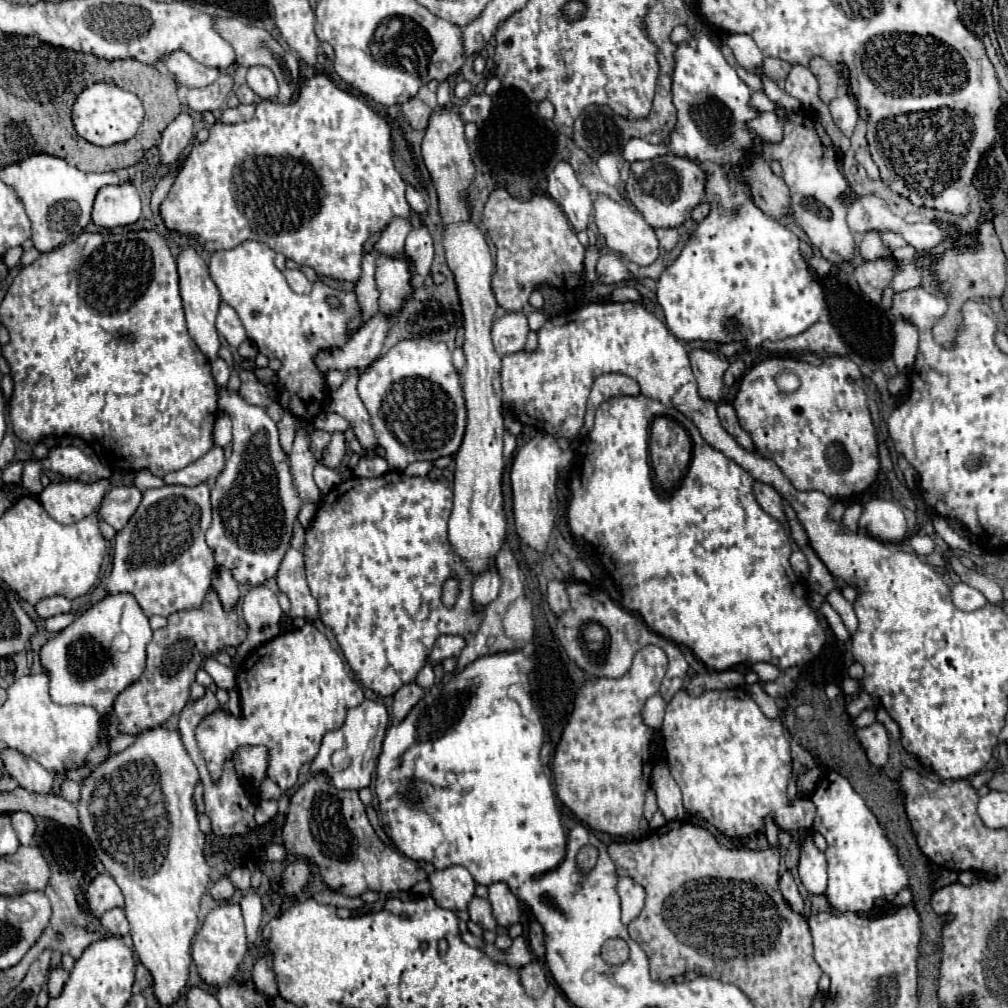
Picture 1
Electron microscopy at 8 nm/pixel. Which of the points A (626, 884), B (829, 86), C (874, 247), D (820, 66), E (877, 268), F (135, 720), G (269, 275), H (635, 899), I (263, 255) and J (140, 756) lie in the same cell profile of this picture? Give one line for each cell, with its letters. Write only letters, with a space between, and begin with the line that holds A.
A H
B D
C
E
F
G I
J

